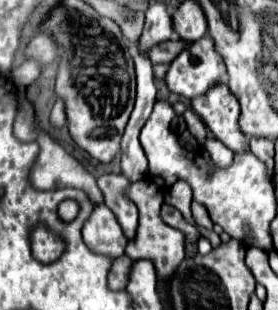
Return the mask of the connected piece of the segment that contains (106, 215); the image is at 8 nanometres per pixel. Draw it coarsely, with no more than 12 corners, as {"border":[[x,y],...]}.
{"border":[[106,204],[92,210],[82,238],[92,252],[122,256],[128,240]]}

